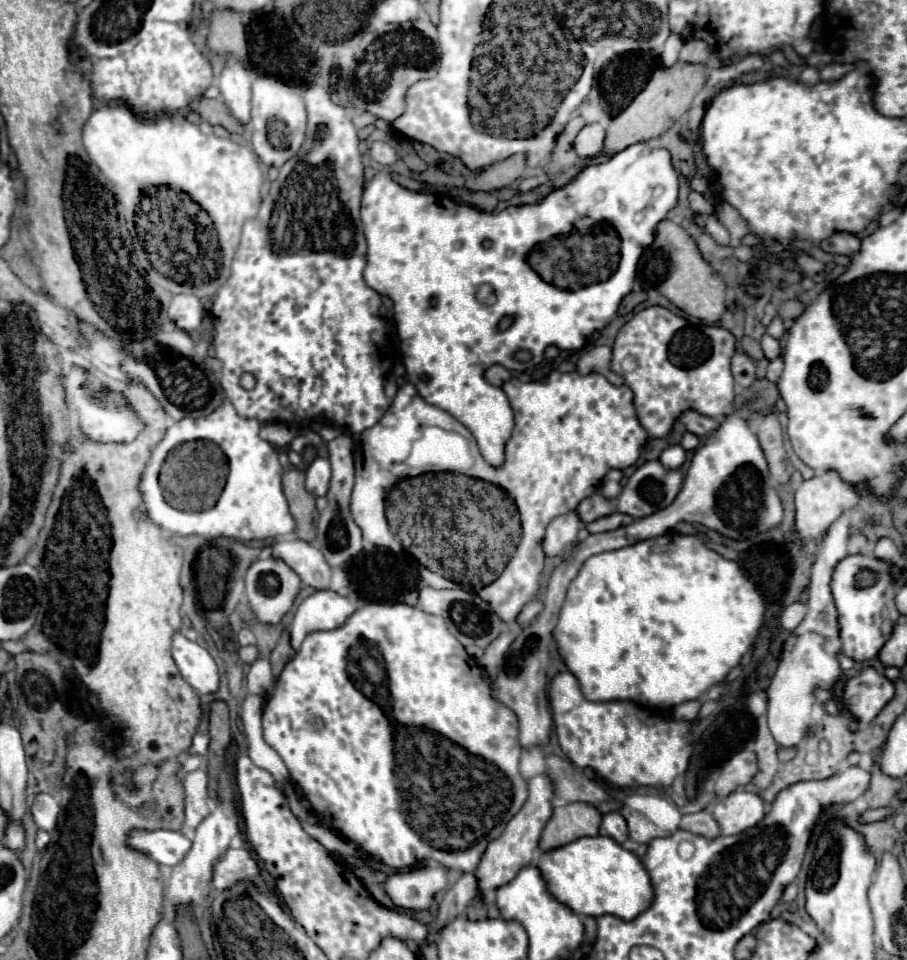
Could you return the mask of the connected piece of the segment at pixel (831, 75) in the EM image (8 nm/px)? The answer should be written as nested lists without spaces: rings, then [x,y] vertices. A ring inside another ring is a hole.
[[[836,63],[826,65],[826,67],[820,71],[820,81],[832,83],[832,81],[836,81],[836,79],[842,79],[852,67],[854,67],[854,65],[836,65]]]

